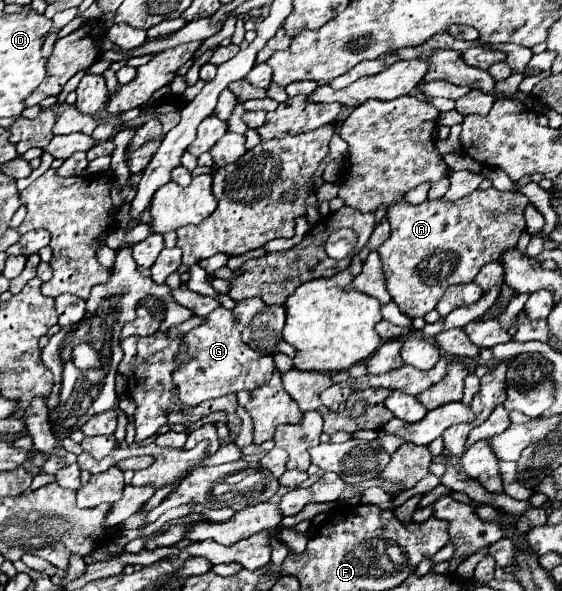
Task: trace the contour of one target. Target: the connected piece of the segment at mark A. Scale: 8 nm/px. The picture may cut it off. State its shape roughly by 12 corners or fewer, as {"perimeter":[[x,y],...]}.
{"perimeter":[[496,188],[388,208],[400,312],[432,312],[518,244],[528,198]]}

